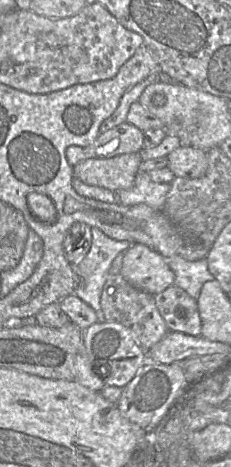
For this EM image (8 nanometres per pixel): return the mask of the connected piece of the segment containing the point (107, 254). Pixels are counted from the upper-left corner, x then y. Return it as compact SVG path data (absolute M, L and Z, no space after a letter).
M91 227L91 234L90 251L76 265L80 285L75 294L94 309L99 321L105 321L100 300L104 284L109 276L109 268L114 258L119 253L126 252L132 243L112 239L96 227Z

